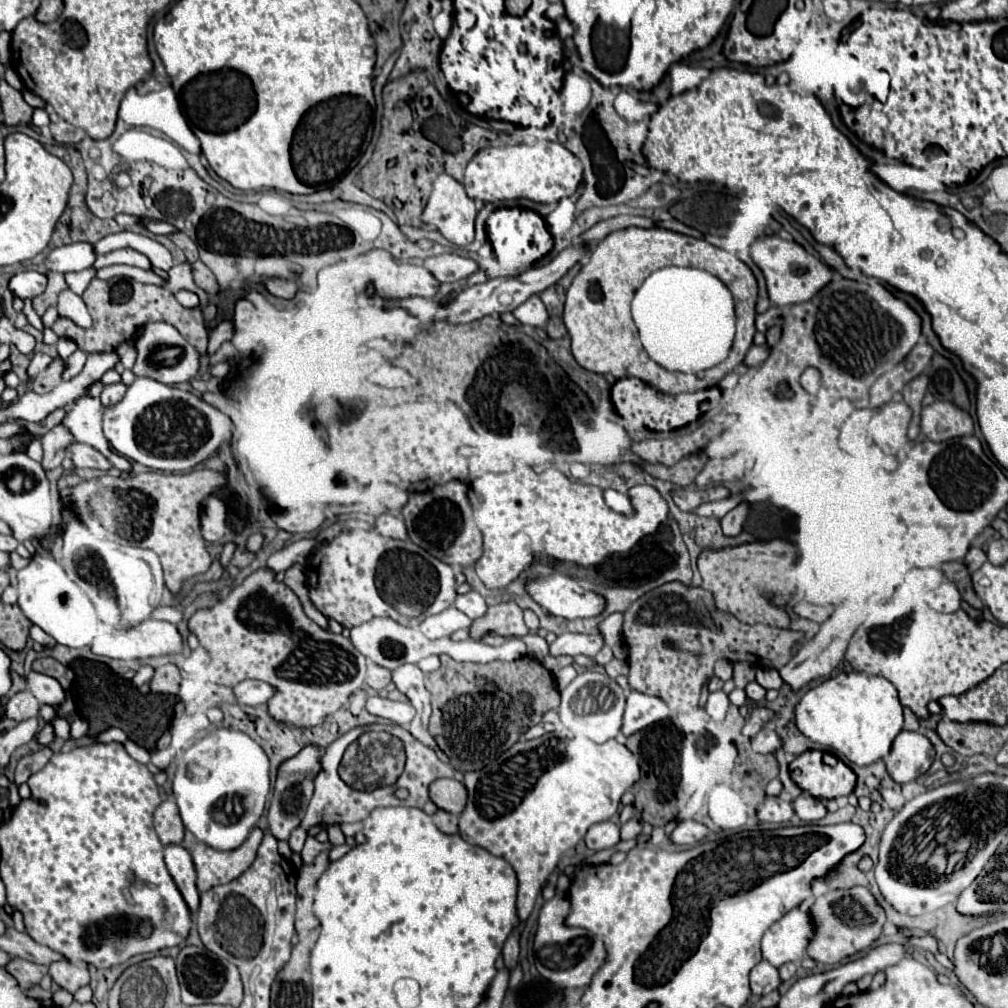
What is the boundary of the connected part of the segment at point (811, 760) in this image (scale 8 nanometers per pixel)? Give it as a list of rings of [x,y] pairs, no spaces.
[[[807,750],[797,756],[791,762],[789,774],[801,790],[823,800],[849,794],[855,786],[853,770],[843,762],[837,768],[827,766],[823,762],[823,750]]]

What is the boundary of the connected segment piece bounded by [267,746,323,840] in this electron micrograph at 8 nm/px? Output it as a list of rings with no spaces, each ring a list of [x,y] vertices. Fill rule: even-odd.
[[[307,746],[299,752],[299,756],[283,762],[283,768],[279,768],[273,798],[271,798],[269,812],[267,812],[269,830],[277,840],[289,840],[291,832],[301,824],[305,810],[307,810],[307,804],[313,796],[313,778],[315,778],[315,772],[319,772],[319,756],[321,754],[323,754],[321,748]]]

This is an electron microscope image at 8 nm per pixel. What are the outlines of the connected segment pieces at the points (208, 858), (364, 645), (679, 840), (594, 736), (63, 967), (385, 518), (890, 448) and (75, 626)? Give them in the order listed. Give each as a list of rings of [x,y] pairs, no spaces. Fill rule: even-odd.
[[[253,828],[249,838],[239,848],[229,850],[229,852],[215,850],[215,848],[199,842],[191,850],[193,864],[197,870],[197,888],[201,892],[205,892],[213,886],[227,884],[227,882],[235,880],[239,874],[243,874],[255,860],[261,838],[263,838],[263,830]]]
[[[373,618],[361,626],[351,628],[351,642],[363,656],[371,658],[375,664],[389,668],[389,670],[393,670],[401,664],[407,664],[407,662],[417,664],[421,658],[431,656],[431,654],[449,654],[457,662],[481,662],[481,664],[491,662],[491,660],[517,660],[527,654],[527,648],[519,638],[511,638],[509,642],[505,642],[499,648],[491,648],[491,646],[479,644],[475,640],[465,640],[465,642],[455,642],[451,638],[429,640],[419,632],[419,628],[401,626],[391,618]]]
[[[683,820],[677,824],[677,828],[673,830],[671,834],[671,842],[675,844],[697,844],[699,840],[703,840],[707,836],[709,828],[701,822],[695,822],[695,820]]]
[[[585,670],[577,674],[577,678],[565,690],[561,690],[559,718],[563,726],[567,726],[569,730],[581,732],[589,740],[603,744],[609,738],[615,738],[619,734],[621,720],[623,720],[623,708],[625,708],[625,694],[621,686],[607,674]]]
[[[67,960],[55,962],[49,966],[49,974],[53,978],[53,982],[57,982],[63,990],[75,994],[79,988],[89,984],[89,972],[87,968],[79,968]]]
[[[381,514],[375,522],[375,528],[381,536],[387,536],[387,538],[397,538],[397,540],[409,538],[403,518],[397,516],[397,514]]]
[[[887,402],[871,418],[869,432],[887,454],[897,454],[907,442],[907,428],[911,422],[911,408],[905,402]]]
[[[37,554],[29,566],[17,572],[17,582],[19,608],[33,624],[69,648],[89,646],[89,598],[51,556]]]

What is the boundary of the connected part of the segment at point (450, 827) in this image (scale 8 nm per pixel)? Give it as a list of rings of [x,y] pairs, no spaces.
[[[437,810],[433,814],[433,824],[443,832],[443,834],[457,834],[457,816],[449,814],[445,810]]]

